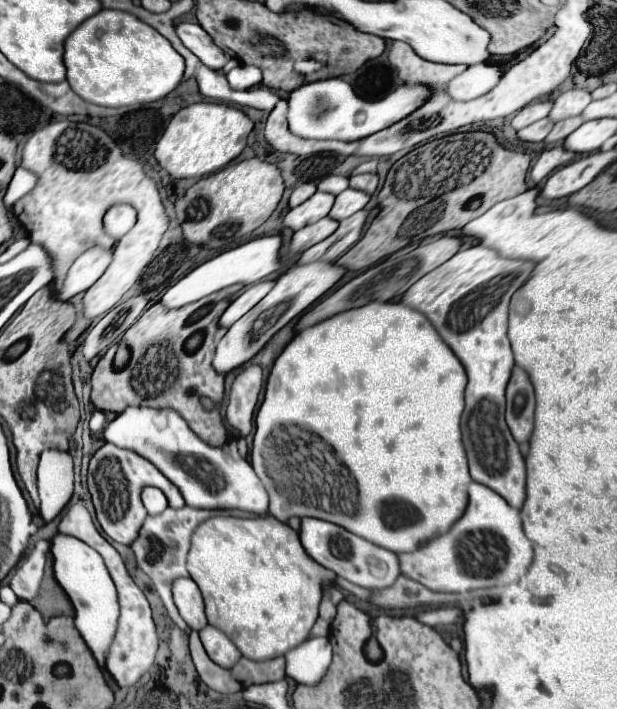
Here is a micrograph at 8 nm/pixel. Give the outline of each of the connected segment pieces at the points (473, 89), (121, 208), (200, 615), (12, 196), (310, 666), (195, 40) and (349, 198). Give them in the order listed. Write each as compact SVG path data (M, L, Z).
M528 46L524 50L520 50L518 54L514 54L508 62L502 64L492 64L492 62L480 62L474 66L468 66L462 74L458 74L450 86L448 92L454 100L474 100L478 96L484 96L486 92L490 92L500 78L504 76L504 72L508 70L508 66L522 62L524 58L528 58L532 54L534 46Z
M116 204L104 214L104 230L114 240L122 238L136 222L136 210L128 204Z
M178 578L174 580L172 594L174 594L174 604L184 622L192 630L202 630L202 626L206 626L206 616L204 616L204 602L196 582L192 578Z
M16 168L10 184L8 184L8 190L6 190L6 196L4 196L4 202L6 202L6 208L12 208L12 204L22 196L26 194L26 190L32 190L34 188L34 174L30 174L28 170L24 168Z
M308 638L300 646L284 654L286 676L298 684L316 684L332 662L332 646L328 638Z
M180 22L176 26L176 32L184 42L184 46L192 50L208 68L220 70L230 60L230 56L226 56L224 50L220 50L212 42L212 38L206 34L206 30L198 22Z
M346 188L342 194L336 196L336 202L334 202L334 206L332 206L328 216L332 220L340 222L342 218L348 218L354 212L362 210L368 204L368 200L370 200L368 194L362 194L360 190L354 190L354 188Z

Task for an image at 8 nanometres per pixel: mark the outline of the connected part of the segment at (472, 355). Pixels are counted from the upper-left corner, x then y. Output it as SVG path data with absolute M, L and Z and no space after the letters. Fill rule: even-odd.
M478 244L456 252L442 266L434 268L424 278L414 282L400 298L402 304L428 316L442 340L462 362L468 376L468 384L464 392L466 406L460 428L470 476L474 482L480 482L498 492L512 508L522 506L526 476L524 458L502 418L504 388L514 366L508 340L508 302L510 296L522 286L522 282L530 278L532 268L534 262L500 258L494 250ZM458 304L460 310L456 324L452 312Z

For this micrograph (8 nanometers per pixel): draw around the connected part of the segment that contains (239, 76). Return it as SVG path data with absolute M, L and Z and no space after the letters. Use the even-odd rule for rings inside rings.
M246 64L232 68L226 76L228 76L230 86L234 86L238 90L248 90L248 88L260 84L260 80L262 80L260 70L256 66L246 66Z

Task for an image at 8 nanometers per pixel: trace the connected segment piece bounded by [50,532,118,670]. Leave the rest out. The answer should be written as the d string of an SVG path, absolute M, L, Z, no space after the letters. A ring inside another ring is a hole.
M58 532L52 538L50 552L54 556L54 566L52 566L54 578L74 606L74 626L80 632L82 640L86 642L88 650L92 652L100 670L104 670L108 648L112 644L116 632L116 620L118 620L118 600L116 600L114 582L102 562L102 556L98 556L96 550L92 550L88 544L84 544L74 536Z

